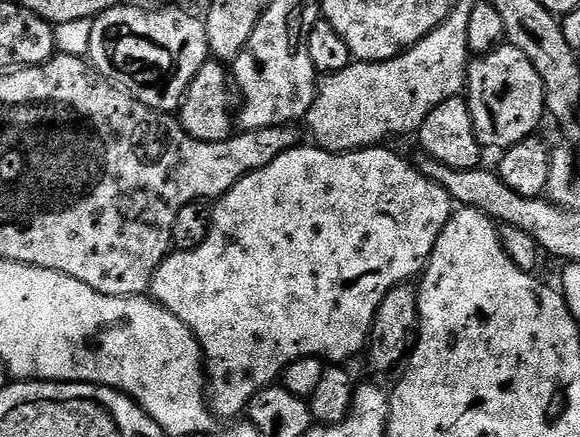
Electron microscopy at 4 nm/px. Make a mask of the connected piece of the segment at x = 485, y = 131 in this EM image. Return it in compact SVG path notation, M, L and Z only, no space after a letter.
M508 45L496 47L486 55L478 55L469 64L467 98L475 137L482 148L504 149L538 134L541 118L546 118L545 94L535 73L535 65L520 51Z

